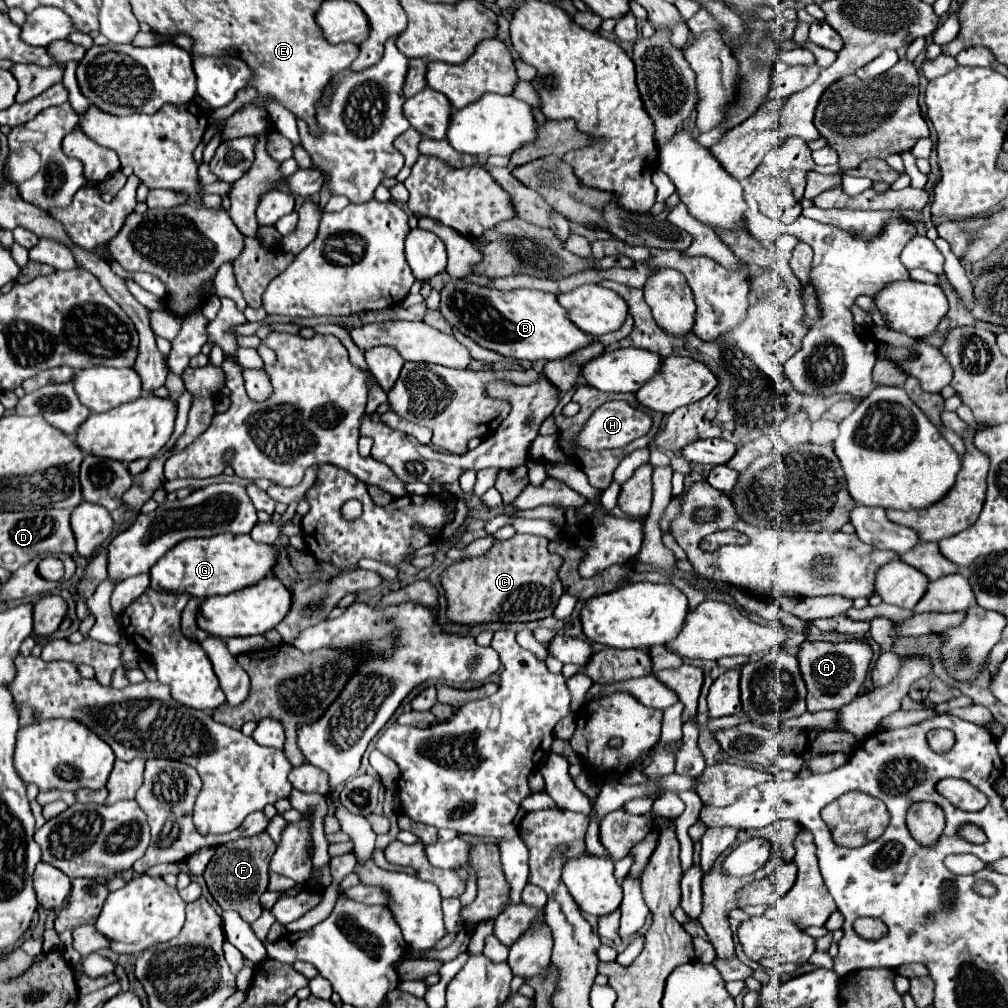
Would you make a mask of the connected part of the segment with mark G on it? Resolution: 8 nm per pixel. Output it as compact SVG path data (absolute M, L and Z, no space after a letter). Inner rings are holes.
M220 534L210 538L186 538L168 550L156 566L150 568L150 588L166 592L186 592L194 598L230 594L252 586L274 572L274 546L258 544L248 534Z

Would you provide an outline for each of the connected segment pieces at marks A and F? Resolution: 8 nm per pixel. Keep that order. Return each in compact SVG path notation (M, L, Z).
M806 640L798 652L800 672L808 688L806 704L808 712L832 710L852 702L860 692L860 686L870 668L872 650L864 642L844 640L844 642L810 642Z
M268 832L250 836L250 838L238 838L222 846L216 846L216 852L204 870L204 880L208 884L210 894L220 904L222 910L238 912L242 920L248 924L260 918L262 914L260 896L268 888L268 862L274 850L276 850L276 844Z

